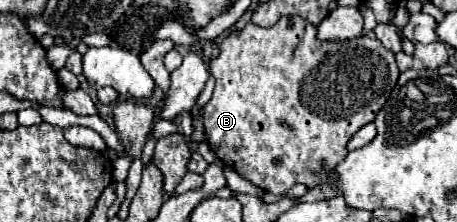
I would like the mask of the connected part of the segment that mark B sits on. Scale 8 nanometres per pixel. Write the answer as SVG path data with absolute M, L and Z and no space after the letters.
M295 16L281 18L271 28L249 22L237 36L227 36L221 42L219 58L211 62L211 74L215 76L215 90L213 98L203 106L207 144L225 166L277 196L297 182L315 188L321 182L315 176L317 172L333 172L347 156L347 142L353 134L373 122L385 106L399 78L399 68L395 54L383 48L377 38L359 36L345 42L319 40L317 28Z

